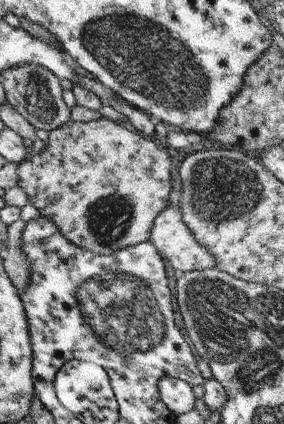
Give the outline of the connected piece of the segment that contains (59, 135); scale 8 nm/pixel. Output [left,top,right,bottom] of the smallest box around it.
[17,117,171,256]

